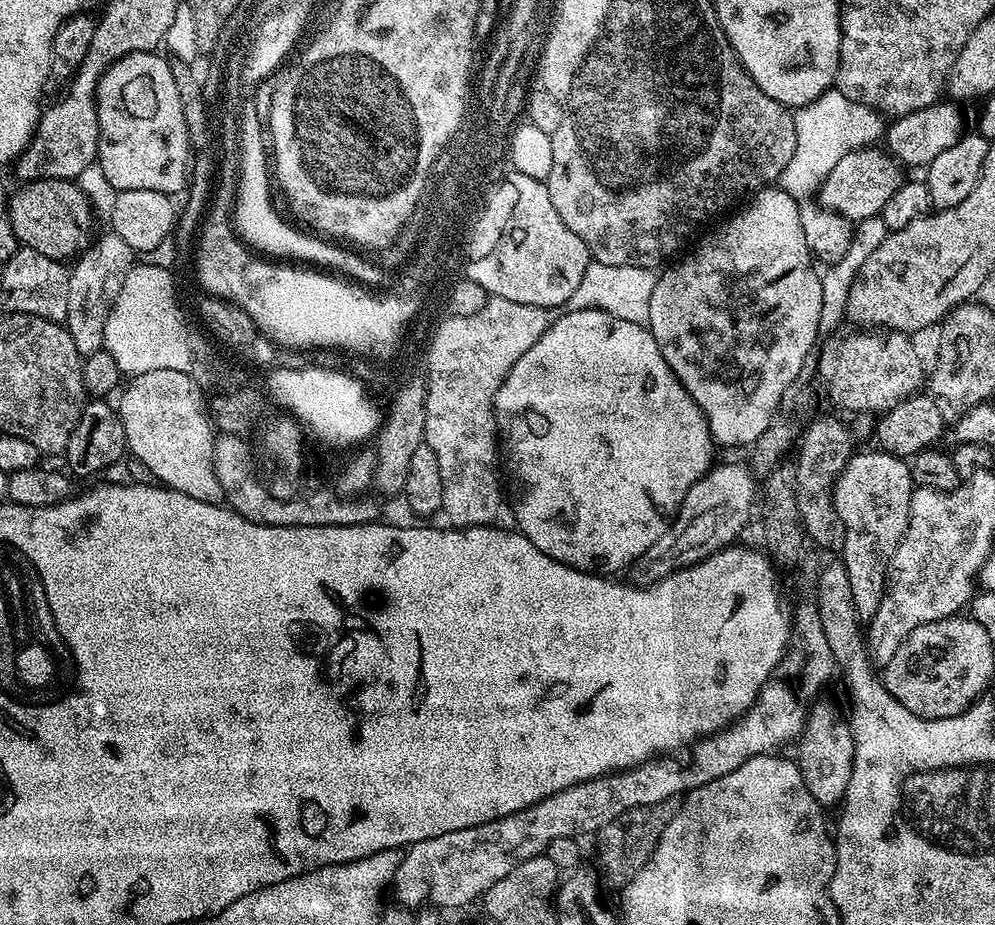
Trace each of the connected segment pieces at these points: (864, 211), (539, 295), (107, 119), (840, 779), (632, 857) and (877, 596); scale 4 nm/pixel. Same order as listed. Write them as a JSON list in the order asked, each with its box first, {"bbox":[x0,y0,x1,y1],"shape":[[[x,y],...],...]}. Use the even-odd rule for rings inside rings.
[{"bbox":[818,147,902,222],"shape":[[[879,147],[859,148],[846,158],[841,158],[838,166],[830,170],[830,174],[820,183],[818,203],[827,212],[836,212],[847,220],[859,222],[872,217],[879,217],[884,211],[886,202],[890,202],[890,194],[894,194],[902,183],[901,165]]]},{"bbox":[478,172,590,310],"shape":[[[517,172],[512,181],[511,188],[514,190],[514,202],[512,202],[512,212],[508,214],[508,218],[504,218],[506,226],[510,228],[510,236],[508,238],[496,238],[490,254],[486,260],[494,260],[492,268],[484,268],[478,276],[482,276],[482,290],[486,290],[489,297],[497,296],[498,298],[506,298],[510,302],[522,302],[526,306],[538,306],[555,310],[559,304],[567,305],[572,299],[574,290],[578,290],[578,282],[582,282],[582,274],[586,274],[586,266],[590,263],[588,255],[588,247],[586,242],[582,242],[582,238],[578,238],[578,234],[574,234],[574,230],[570,230],[570,226],[566,226],[566,222],[562,222],[562,218],[558,218],[558,210],[554,210],[554,202],[550,202],[550,194],[548,193],[547,183],[543,180],[535,180],[534,178],[526,178],[526,174]]]},{"bbox":[96,52,190,193],"shape":[[[156,52],[126,54],[102,74],[96,91],[100,151],[98,169],[117,193],[130,190],[154,190],[183,193],[190,179],[190,145],[181,99],[174,84],[171,66]]]},{"bbox":[796,701,853,808],"shape":[[[815,701],[809,707],[796,763],[811,796],[823,807],[830,808],[830,805],[837,805],[843,799],[849,786],[853,772],[853,736],[851,725],[845,719],[843,722],[830,703],[822,701]]]},{"bbox":[596,800,677,886],"shape":[[[672,800],[658,802],[650,806],[638,806],[626,810],[614,823],[602,826],[596,840],[596,860],[603,879],[617,886],[623,886],[646,866],[646,862],[654,854],[658,842],[662,838],[664,825],[676,815],[677,805]],[[604,871],[604,872],[603,872]],[[608,879],[608,880],[607,880]]]},{"bbox":[832,451,914,622],"shape":[[[857,451],[832,487],[832,501],[844,527],[842,563],[850,578],[852,605],[861,622],[870,622],[878,614],[890,558],[894,558],[894,550],[898,550],[906,534],[914,491],[909,461],[890,452],[875,451]]]}]

